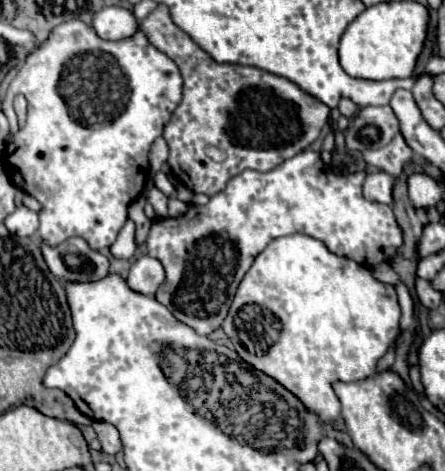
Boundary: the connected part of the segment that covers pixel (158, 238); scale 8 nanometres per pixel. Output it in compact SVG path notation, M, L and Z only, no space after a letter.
M305 149L303 153L287 159L269 173L247 169L235 175L227 183L227 189L213 195L207 205L191 205L193 209L189 209L181 217L153 221L149 237L145 241L147 255L159 259L167 273L165 281L157 291L157 301L163 303L181 323L189 325L197 335L209 335L211 331L221 327L235 297L235 287L241 283L257 253L261 253L275 237L295 233L311 235L313 239L323 241L331 253L353 259L367 269L381 261L389 261L401 245L401 229L389 205L371 203L361 195L363 179L365 173L355 173L347 177L335 175L331 167L323 165L317 151Z

